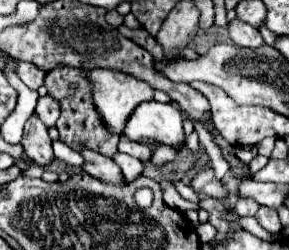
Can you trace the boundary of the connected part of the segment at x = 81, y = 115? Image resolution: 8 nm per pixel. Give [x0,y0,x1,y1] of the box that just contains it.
[45,66,119,156]

